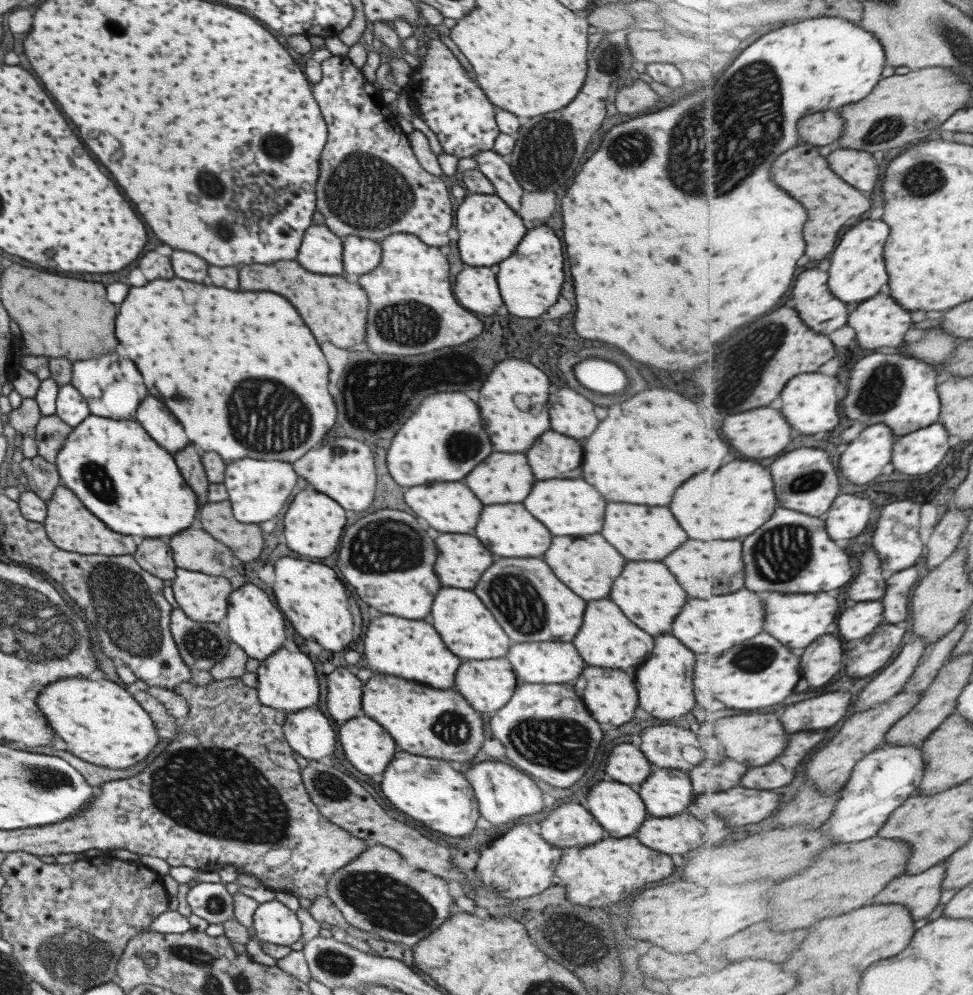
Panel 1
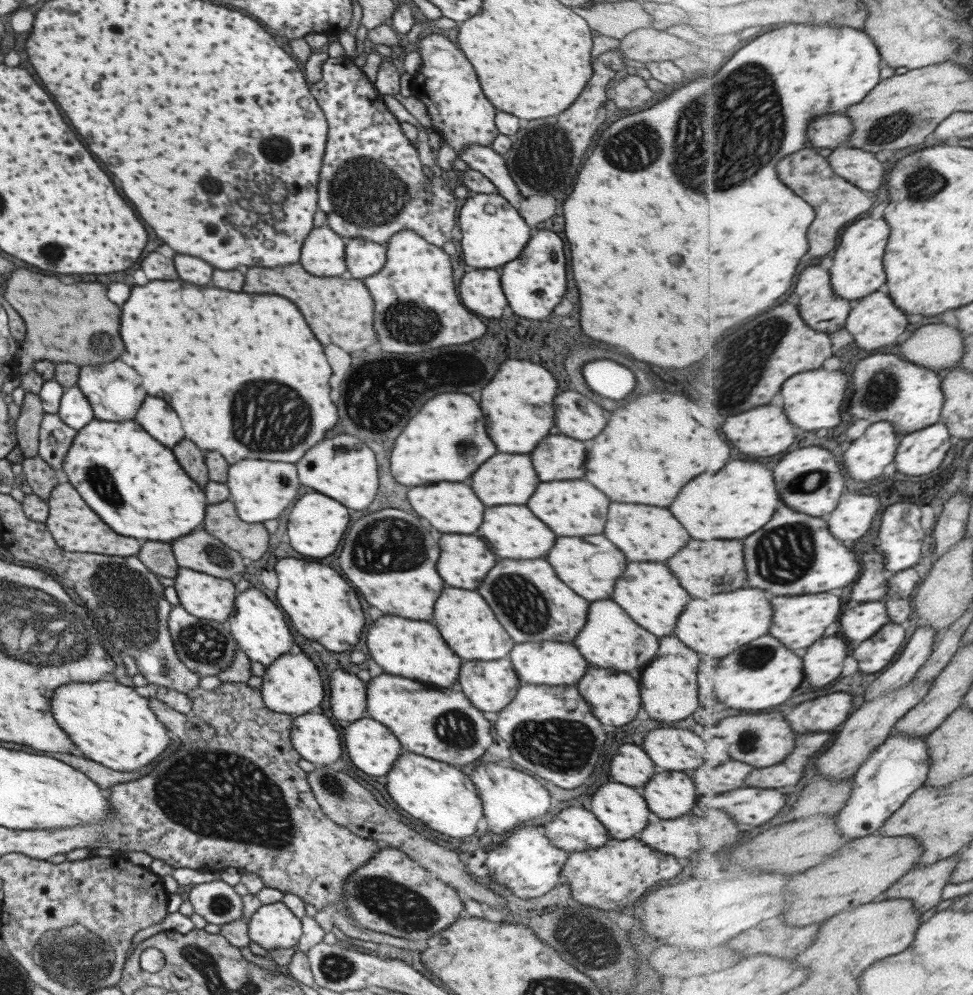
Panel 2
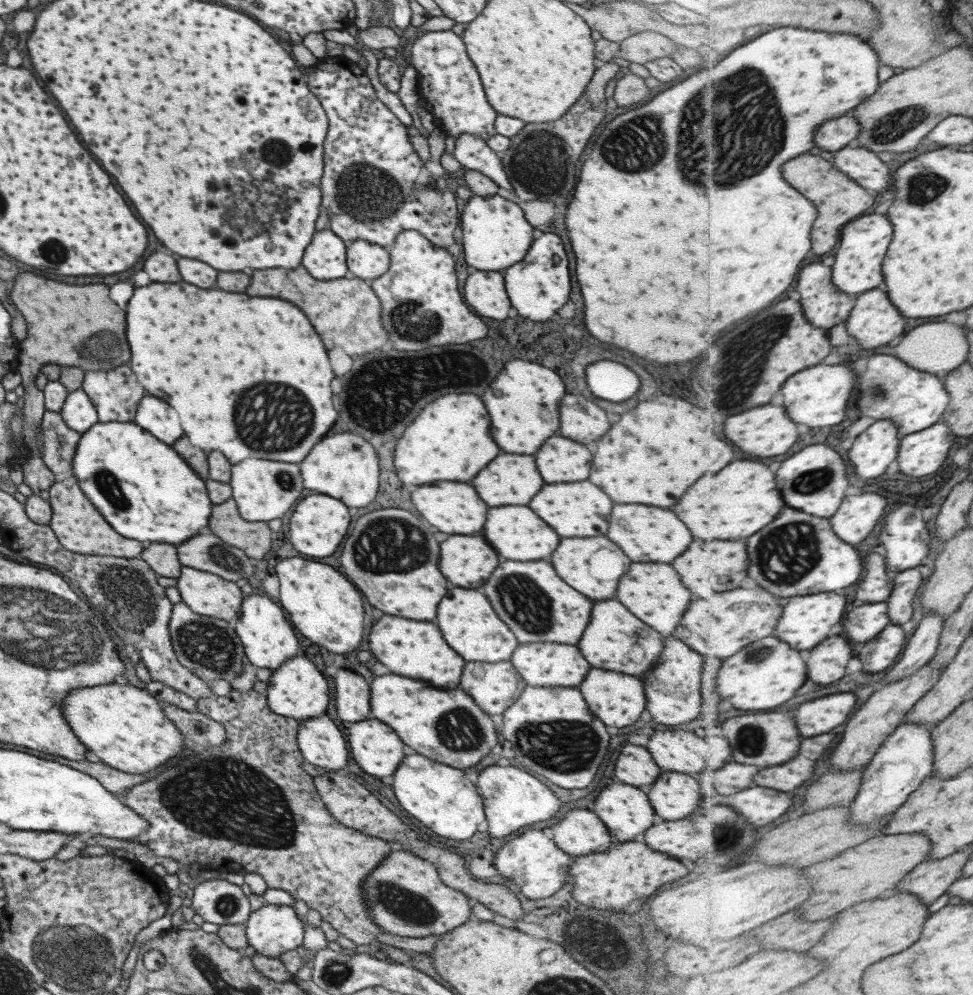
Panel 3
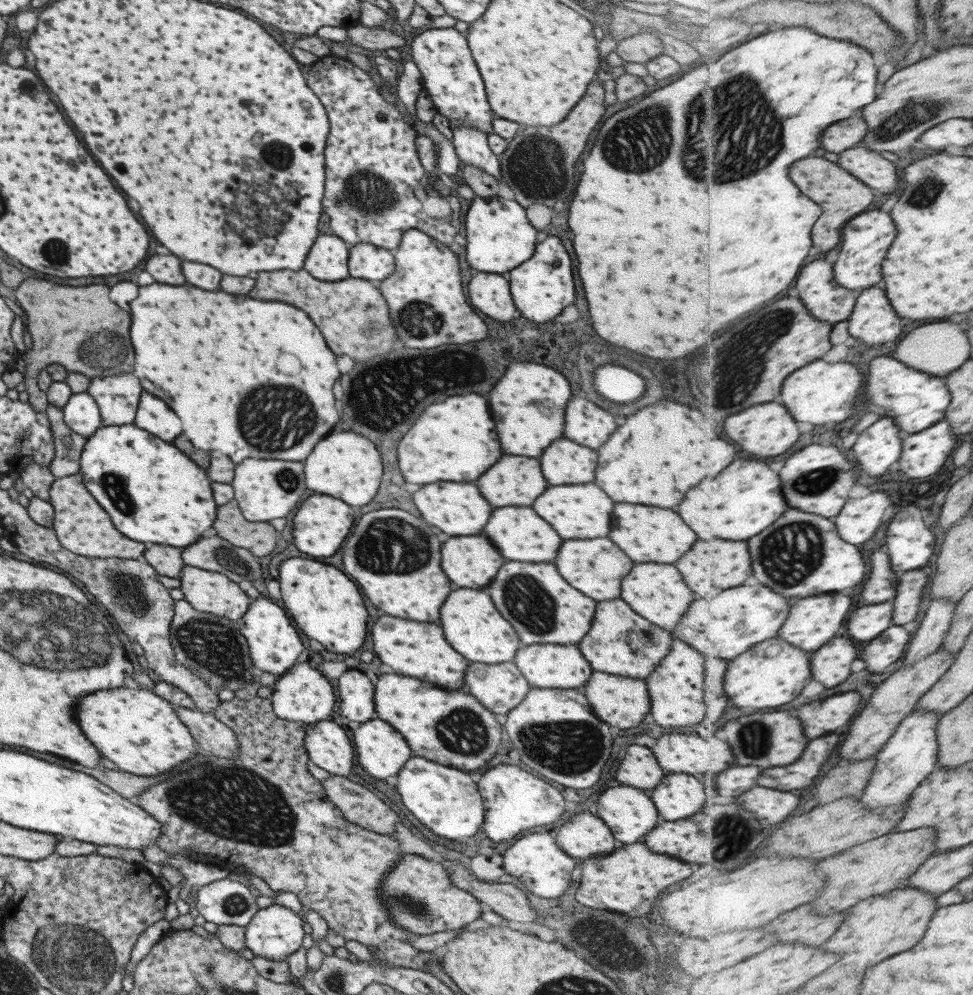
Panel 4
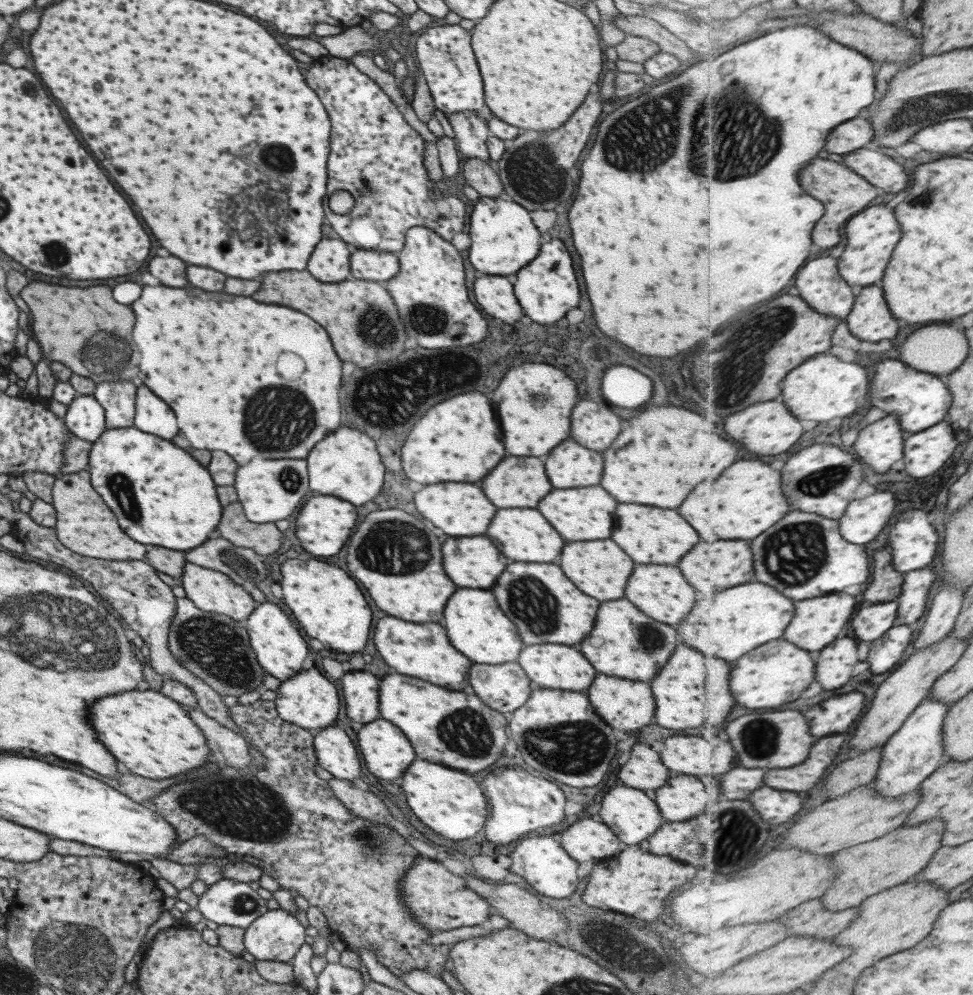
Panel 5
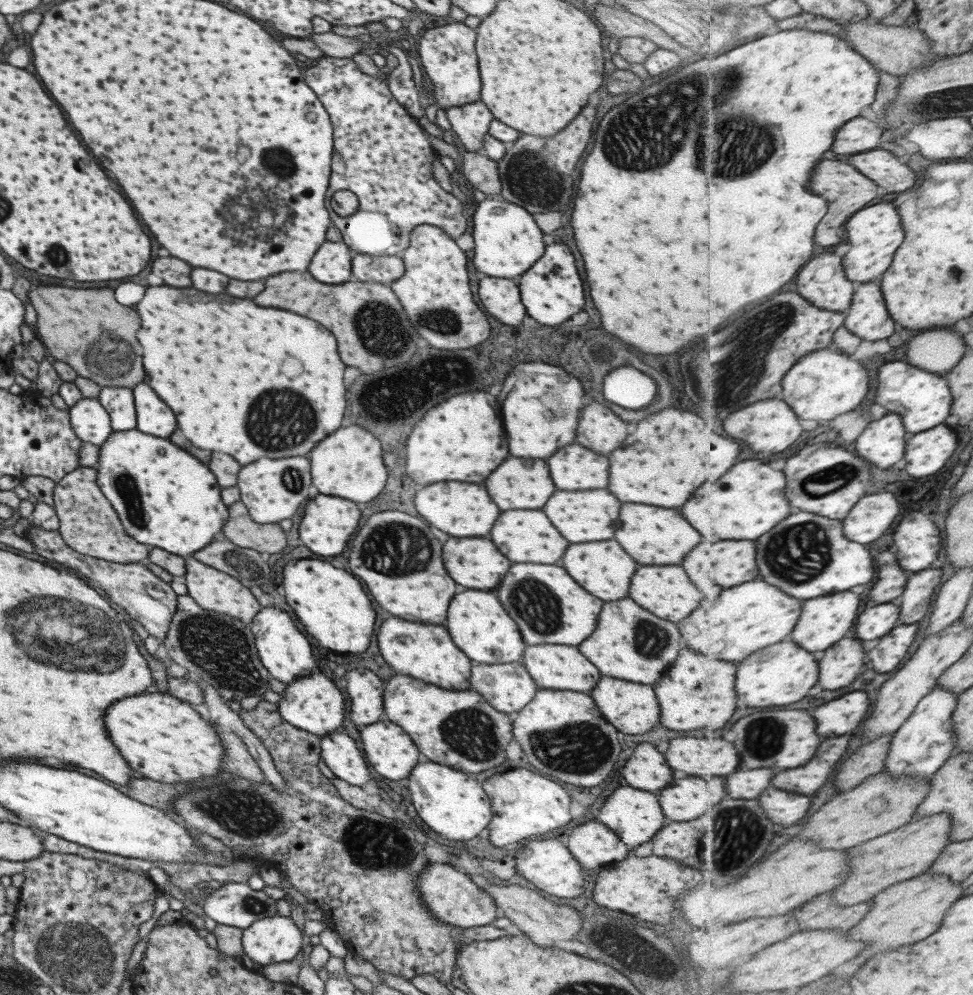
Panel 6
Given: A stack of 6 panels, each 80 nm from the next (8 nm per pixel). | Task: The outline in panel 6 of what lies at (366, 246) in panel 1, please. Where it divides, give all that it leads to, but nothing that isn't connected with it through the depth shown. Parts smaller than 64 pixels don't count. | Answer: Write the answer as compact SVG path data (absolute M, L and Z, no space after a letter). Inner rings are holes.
M353 253L350 274L359 282L373 281L390 285L404 273L401 255L369 255Z

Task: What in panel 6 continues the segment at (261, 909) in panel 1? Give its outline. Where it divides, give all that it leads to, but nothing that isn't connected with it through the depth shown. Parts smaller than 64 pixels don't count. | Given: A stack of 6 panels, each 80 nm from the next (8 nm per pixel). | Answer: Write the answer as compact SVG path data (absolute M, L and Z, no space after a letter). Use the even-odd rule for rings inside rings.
M277 914L258 919L244 928L240 939L242 952L261 966L271 962L294 961L306 941L291 918Z

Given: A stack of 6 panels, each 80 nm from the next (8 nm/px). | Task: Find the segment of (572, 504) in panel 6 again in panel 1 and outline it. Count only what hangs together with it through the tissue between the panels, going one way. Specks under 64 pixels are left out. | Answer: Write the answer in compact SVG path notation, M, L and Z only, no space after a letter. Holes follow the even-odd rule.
M581 478L573 480L541 480L535 482L529 496L521 502L525 510L537 518L553 536L585 536L595 534L601 530L603 524L603 508L605 500L603 496L593 490L587 482Z

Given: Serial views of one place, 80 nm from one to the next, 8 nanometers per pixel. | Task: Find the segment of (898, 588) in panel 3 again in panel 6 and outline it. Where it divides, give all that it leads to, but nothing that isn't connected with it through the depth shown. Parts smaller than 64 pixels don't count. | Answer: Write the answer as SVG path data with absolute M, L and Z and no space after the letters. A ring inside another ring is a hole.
M927 569L919 574L909 576L909 590L905 590L905 598L901 598L901 625L910 625L925 618L931 608L933 594L941 584L943 572L941 570Z

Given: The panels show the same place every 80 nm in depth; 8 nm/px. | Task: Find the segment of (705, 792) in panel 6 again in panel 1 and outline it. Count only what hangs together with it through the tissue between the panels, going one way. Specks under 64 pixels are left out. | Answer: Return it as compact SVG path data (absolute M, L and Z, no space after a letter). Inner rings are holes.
M655 770L641 784L639 796L647 814L655 818L681 814L691 802L691 784L687 774L679 770Z

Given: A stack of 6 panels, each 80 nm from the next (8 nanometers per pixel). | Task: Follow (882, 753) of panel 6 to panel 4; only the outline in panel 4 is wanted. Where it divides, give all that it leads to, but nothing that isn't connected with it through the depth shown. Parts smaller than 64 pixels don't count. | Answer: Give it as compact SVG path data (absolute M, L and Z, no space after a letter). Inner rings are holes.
M876 755L865 760L851 761L845 766L833 768L817 786L815 800L819 800L819 806L831 804L835 800L853 796L862 797L877 764Z

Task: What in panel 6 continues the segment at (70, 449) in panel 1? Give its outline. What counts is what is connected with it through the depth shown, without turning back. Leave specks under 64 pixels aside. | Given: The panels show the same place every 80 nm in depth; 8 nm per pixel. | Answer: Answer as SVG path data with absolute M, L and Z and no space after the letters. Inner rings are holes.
M139 430L112 432L100 445L96 464L96 483L119 516L125 532L141 544L163 548L171 554L189 557L213 540L225 520L227 508L219 498L219 486L213 474L193 456L171 444L169 439L145 434Z

